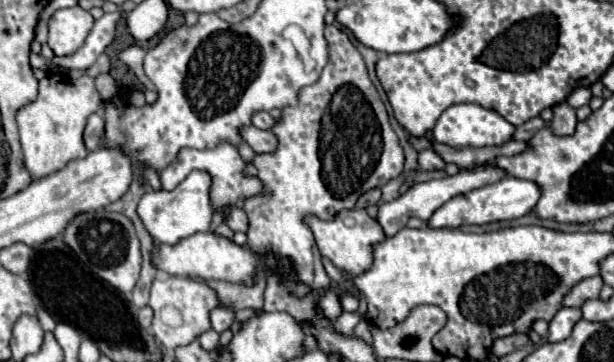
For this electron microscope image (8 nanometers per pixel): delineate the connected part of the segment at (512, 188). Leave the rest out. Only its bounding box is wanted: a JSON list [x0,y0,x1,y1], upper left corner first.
[428,177,540,229]

